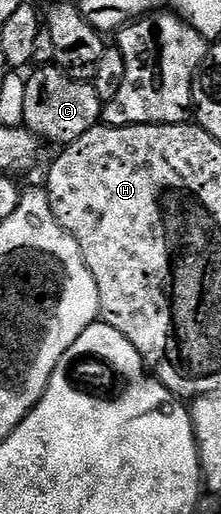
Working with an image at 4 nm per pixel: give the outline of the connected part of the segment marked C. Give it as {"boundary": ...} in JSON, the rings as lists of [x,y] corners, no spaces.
{"boundary":[[[39,66],[34,71],[26,77],[22,127],[27,131],[40,141],[66,146],[100,123],[105,102],[97,94],[94,83],[69,78],[69,74],[54,66]]]}

